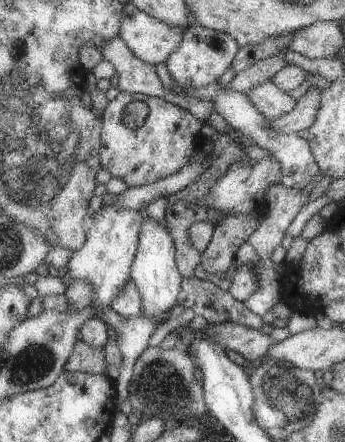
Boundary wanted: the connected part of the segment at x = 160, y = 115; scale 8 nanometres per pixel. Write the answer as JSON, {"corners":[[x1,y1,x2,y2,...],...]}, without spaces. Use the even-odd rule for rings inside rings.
{"corners":[[119,91,119,94,108,102,102,113,102,121,102,140,98,152,101,165,111,177,123,180,127,187,155,183,157,180,177,173,187,165,198,149,200,129,205,124,204,120,199,120,192,113,159,97,149,97,126,91],[133,101,144,102,149,113,141,128,129,130,123,126,120,117,124,107]]}

